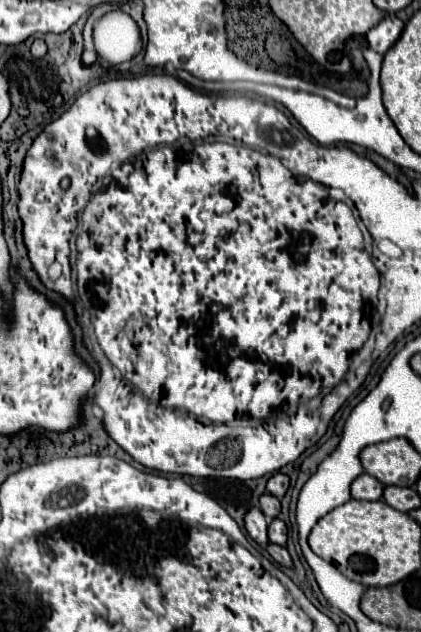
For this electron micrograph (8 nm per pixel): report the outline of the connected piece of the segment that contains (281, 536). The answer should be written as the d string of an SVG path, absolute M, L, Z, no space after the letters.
M273 518L271 524L269 524L269 528L267 528L267 536L269 536L271 542L285 546L285 542L287 542L287 528L285 528L285 522L283 522L281 518Z

